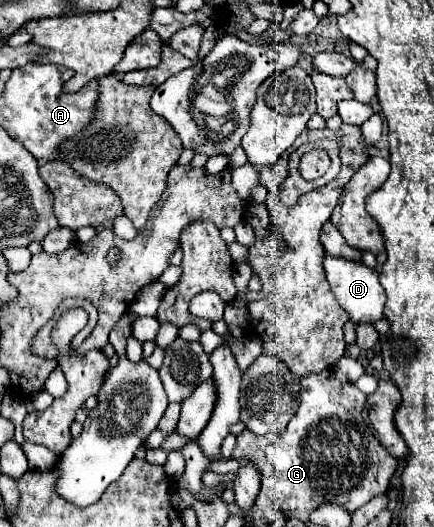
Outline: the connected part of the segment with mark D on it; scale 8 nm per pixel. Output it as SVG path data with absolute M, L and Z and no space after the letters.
M325 256L323 268L327 274L327 280L331 284L331 290L337 298L337 302L347 310L349 318L357 324L361 322L377 322L383 318L383 308L385 308L385 292L383 286L379 284L379 272L367 268L363 262L355 260L343 260L343 258L331 258Z

